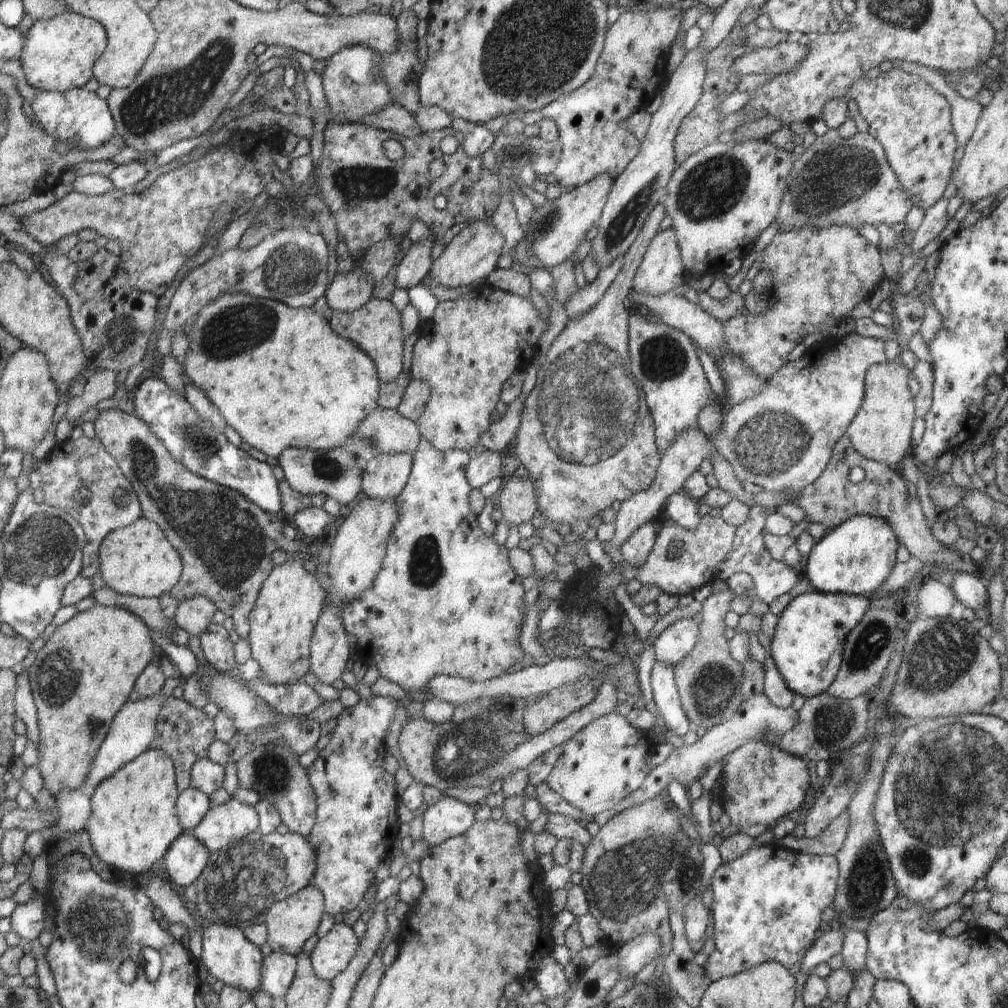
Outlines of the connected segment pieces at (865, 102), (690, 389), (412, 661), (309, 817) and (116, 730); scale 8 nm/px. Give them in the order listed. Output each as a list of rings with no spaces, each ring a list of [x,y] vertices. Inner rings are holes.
[[[898,68],[880,73],[874,80],[868,80],[865,76],[860,80],[854,80],[852,86],[846,90],[843,100],[847,102],[850,98],[858,104],[859,113],[870,125],[868,133],[884,148],[886,159],[904,192],[908,192],[912,206],[928,210],[943,199],[945,188],[951,184],[954,176],[954,153],[958,146],[952,129],[951,107],[948,100],[936,92],[933,84],[928,84],[920,76]]]
[[[641,314],[629,316],[629,356],[628,368],[636,378],[644,393],[645,405],[650,410],[654,422],[655,440],[660,453],[664,452],[676,436],[686,430],[698,425],[698,416],[704,406],[715,404],[718,398],[715,396],[710,384],[703,372],[701,362],[698,358],[698,350],[695,343],[684,332],[676,330],[668,324],[662,323],[655,316],[642,316]]]
[[[420,438],[418,448],[416,448],[416,452],[412,456],[410,478],[400,496],[395,500],[398,507],[398,519],[387,543],[382,570],[376,574],[376,580],[372,584],[372,588],[368,588],[360,600],[354,600],[350,606],[341,610],[344,629],[348,634],[351,633],[358,639],[356,652],[360,654],[359,657],[363,659],[364,664],[368,667],[375,666],[380,677],[388,678],[388,681],[399,685],[408,694],[410,691],[413,693],[426,692],[428,690],[426,684],[434,676],[459,677],[465,680],[474,680],[474,682],[491,680],[492,678],[503,676],[509,668],[527,660],[519,644],[521,637],[520,622],[522,622],[524,614],[525,591],[522,586],[523,579],[516,575],[510,565],[510,560],[508,559],[509,550],[484,535],[478,524],[477,517],[470,508],[469,497],[473,489],[466,479],[466,472],[468,472],[472,455],[459,449],[442,452],[436,450],[426,438]]]
[[[268,742],[254,745],[252,750],[236,762],[238,787],[258,793],[260,799],[274,806],[281,817],[281,822],[304,839],[311,834],[316,823],[316,796],[310,785],[306,769],[284,742]]]
[[[158,693],[156,696],[150,696],[150,698],[144,698],[144,700],[127,701],[122,706],[120,712],[114,716],[102,746],[98,748],[94,756],[94,762],[92,762],[90,770],[88,770],[88,780],[84,784],[87,783],[93,788],[100,786],[101,782],[104,782],[106,778],[112,777],[112,774],[116,774],[120,768],[124,768],[132,760],[138,758],[140,754],[150,749],[162,704],[162,694]]]

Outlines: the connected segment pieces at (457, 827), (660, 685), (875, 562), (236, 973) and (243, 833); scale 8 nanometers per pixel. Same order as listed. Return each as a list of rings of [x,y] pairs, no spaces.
[[[444,797],[424,812],[421,838],[429,848],[442,845],[448,840],[464,835],[476,821],[477,806]]]
[[[654,662],[652,668],[652,693],[657,710],[663,718],[666,728],[684,737],[693,730],[686,712],[682,710],[680,696],[675,684],[674,667],[666,662]]]
[[[852,516],[814,544],[805,575],[814,591],[826,594],[869,596],[877,591],[897,563],[898,538],[882,518]]]
[[[204,923],[200,928],[201,954],[197,957],[208,972],[226,986],[236,986],[238,990],[244,990],[253,998],[253,994],[262,989],[260,986],[260,970],[264,956],[260,947],[251,944],[241,932],[241,928],[222,926],[222,924]]]
[[[231,799],[210,810],[194,828],[193,836],[202,844],[209,854],[216,853],[232,842],[239,842],[259,831],[259,817],[256,810],[248,804]]]

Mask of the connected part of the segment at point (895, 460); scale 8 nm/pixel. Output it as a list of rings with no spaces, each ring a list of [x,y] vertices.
[[[896,362],[874,364],[864,380],[864,397],[860,411],[848,426],[846,436],[851,446],[867,460],[900,469],[902,460],[912,455],[912,429],[916,417],[914,396],[908,386],[910,372]]]

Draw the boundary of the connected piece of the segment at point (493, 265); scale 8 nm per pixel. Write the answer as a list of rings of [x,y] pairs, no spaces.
[[[490,220],[474,221],[466,226],[460,234],[450,240],[437,260],[431,263],[429,274],[431,286],[444,286],[447,289],[472,285],[475,281],[482,283],[497,268],[497,263],[504,246],[502,234]]]

